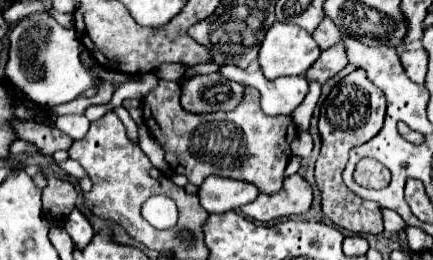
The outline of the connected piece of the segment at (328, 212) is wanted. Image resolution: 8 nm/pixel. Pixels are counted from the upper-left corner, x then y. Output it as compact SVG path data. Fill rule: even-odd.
M354 70L352 74L342 78L332 88L332 92L328 94L328 98L320 108L318 130L322 136L322 150L316 160L316 174L314 174L316 186L320 190L320 208L324 216L330 218L336 226L354 234L380 234L384 230L382 208L374 202L366 202L360 196L354 196L354 192L350 192L348 186L342 182L342 170L348 162L350 148L372 140L382 128L384 114L386 114L384 92L368 80L364 70Z

